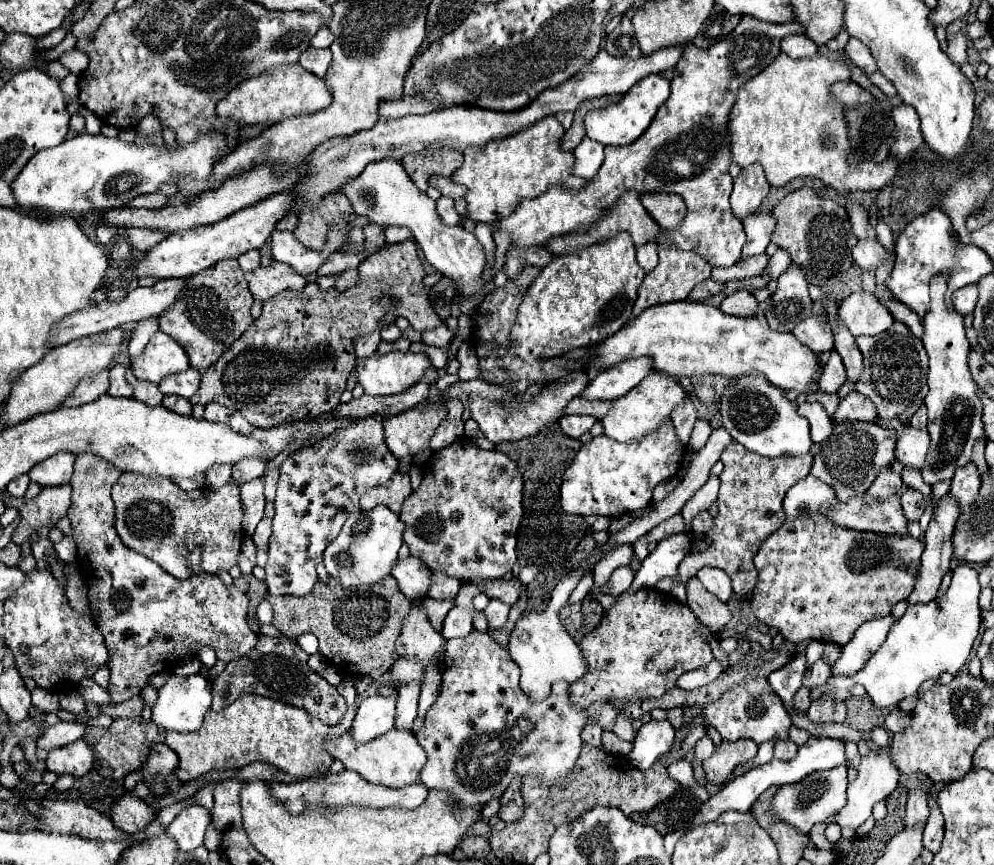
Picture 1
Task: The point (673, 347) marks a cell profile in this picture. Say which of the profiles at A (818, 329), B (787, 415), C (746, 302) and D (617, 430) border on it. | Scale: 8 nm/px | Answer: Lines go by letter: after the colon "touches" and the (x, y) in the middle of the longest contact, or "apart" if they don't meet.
A: touches (803, 344)
B: touches (765, 379)
C: touches (734, 315)
D: touches (667, 374)

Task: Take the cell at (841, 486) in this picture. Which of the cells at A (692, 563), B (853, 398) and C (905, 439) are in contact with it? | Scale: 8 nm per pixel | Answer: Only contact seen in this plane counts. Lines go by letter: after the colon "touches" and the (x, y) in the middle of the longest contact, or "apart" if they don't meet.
A: touches (811, 464)
B: touches (854, 420)
C: touches (893, 444)

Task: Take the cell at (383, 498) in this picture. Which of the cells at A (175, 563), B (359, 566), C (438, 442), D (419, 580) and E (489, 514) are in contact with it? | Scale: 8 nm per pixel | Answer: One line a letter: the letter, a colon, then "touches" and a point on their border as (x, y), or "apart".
A: apart
B: touches (380, 504)
C: apart
D: apart
E: touches (404, 501)

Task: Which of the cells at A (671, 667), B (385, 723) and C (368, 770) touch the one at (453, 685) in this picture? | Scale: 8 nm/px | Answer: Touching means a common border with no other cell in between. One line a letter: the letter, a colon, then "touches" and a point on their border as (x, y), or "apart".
A: touches (572, 701)
B: apart
C: touches (425, 755)

